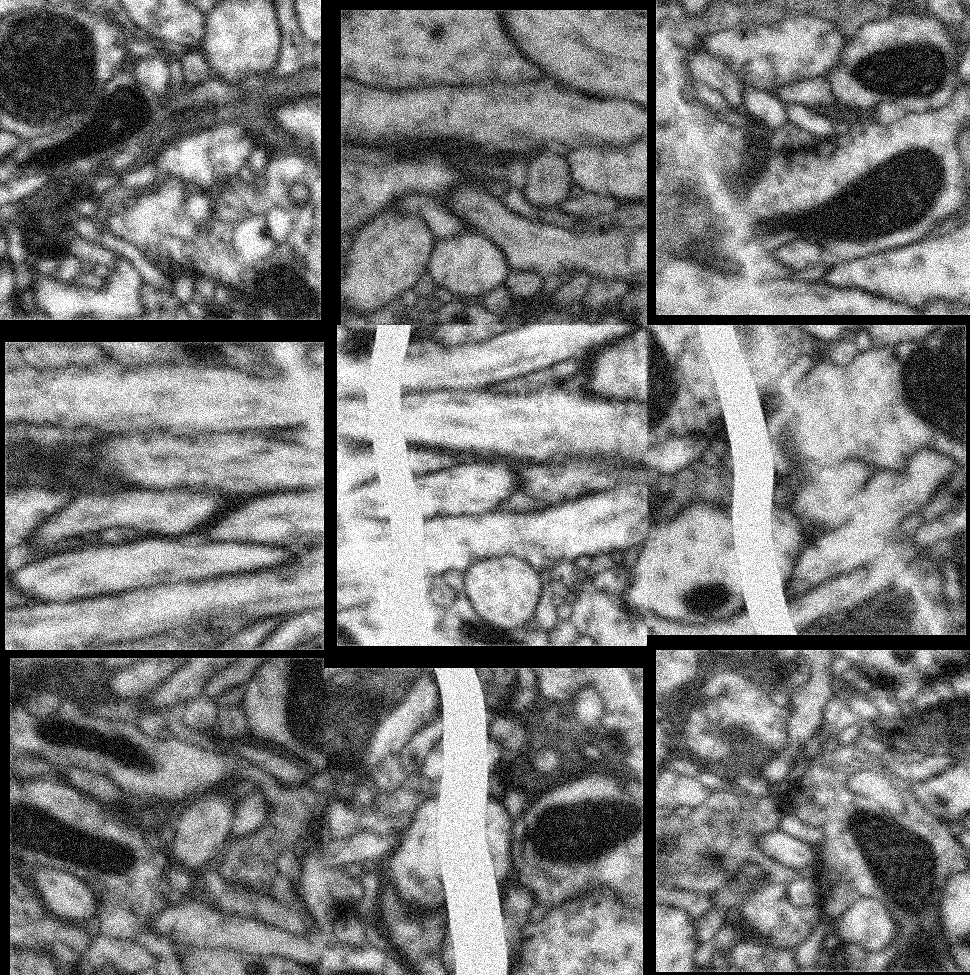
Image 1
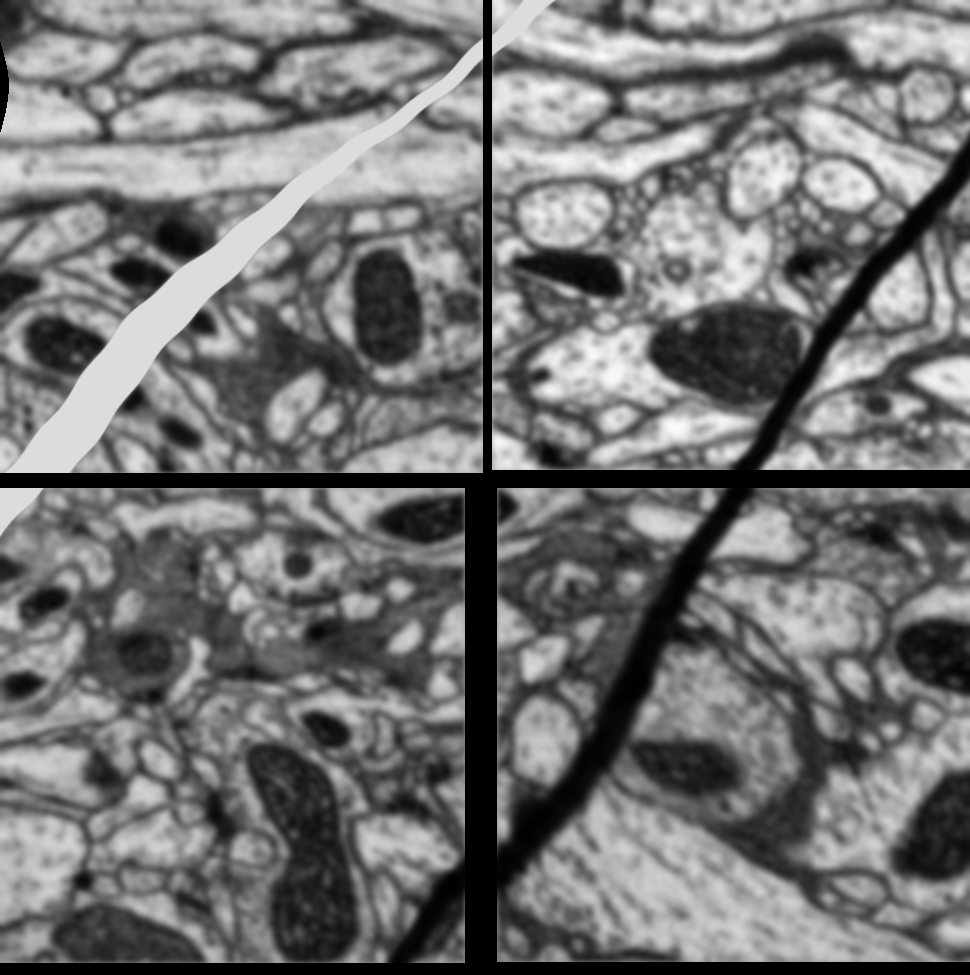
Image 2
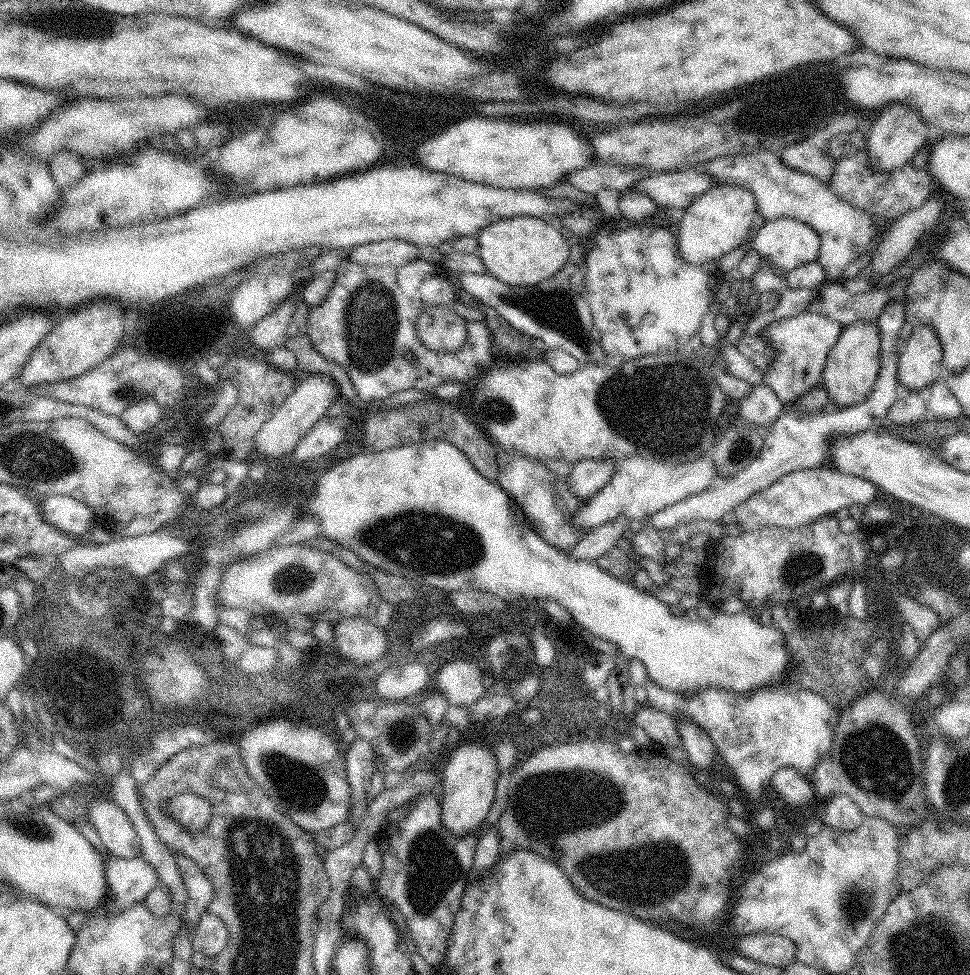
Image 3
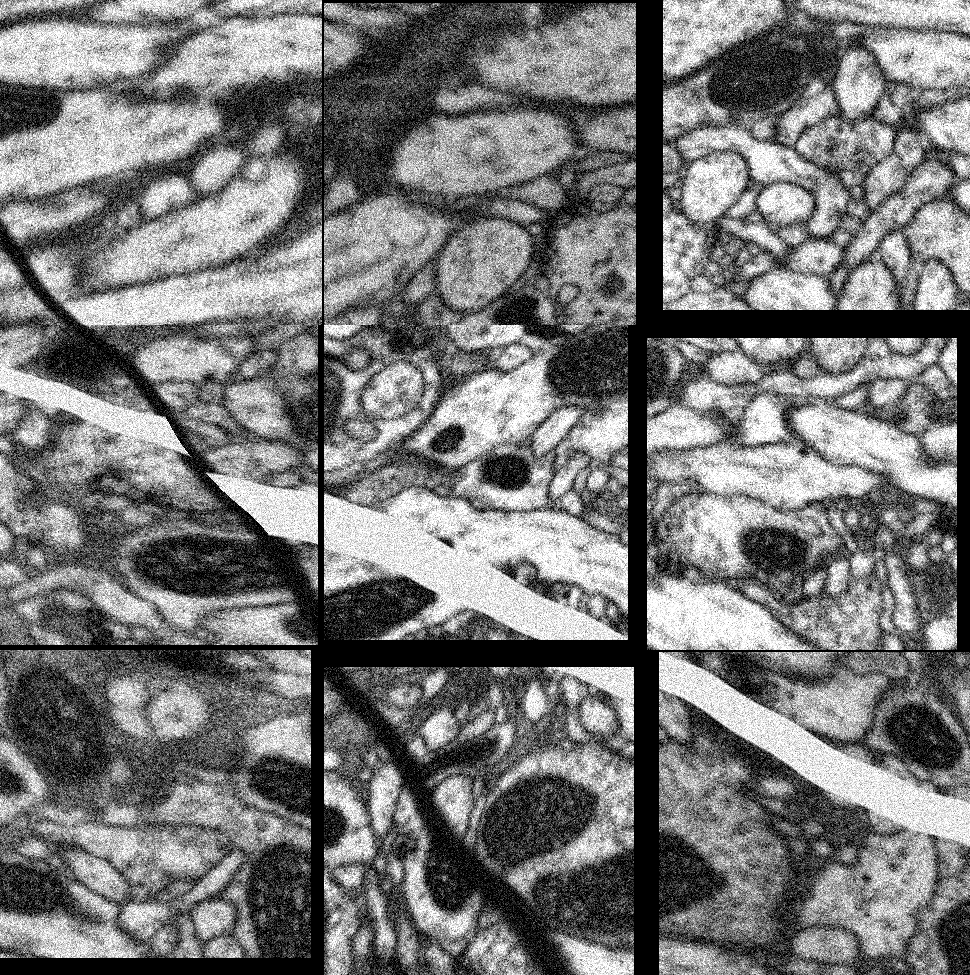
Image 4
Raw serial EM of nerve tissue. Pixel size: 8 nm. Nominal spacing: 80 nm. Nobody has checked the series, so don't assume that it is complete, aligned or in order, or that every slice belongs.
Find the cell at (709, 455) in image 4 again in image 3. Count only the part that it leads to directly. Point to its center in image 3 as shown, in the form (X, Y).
(796, 500)

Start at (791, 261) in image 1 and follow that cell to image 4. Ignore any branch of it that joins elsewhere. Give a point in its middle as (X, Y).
(827, 945)

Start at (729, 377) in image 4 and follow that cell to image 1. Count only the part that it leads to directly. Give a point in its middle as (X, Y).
(153, 71)

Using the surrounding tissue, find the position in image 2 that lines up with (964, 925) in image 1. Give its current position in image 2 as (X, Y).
(368, 859)

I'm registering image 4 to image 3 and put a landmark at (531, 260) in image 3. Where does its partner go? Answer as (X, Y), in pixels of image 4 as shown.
(490, 273)

